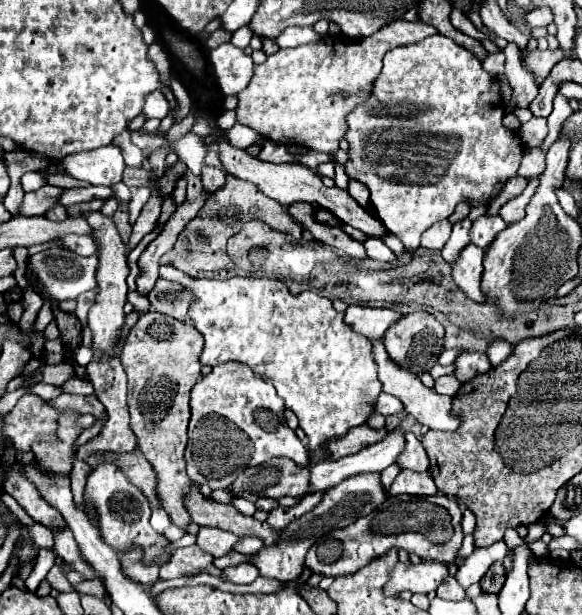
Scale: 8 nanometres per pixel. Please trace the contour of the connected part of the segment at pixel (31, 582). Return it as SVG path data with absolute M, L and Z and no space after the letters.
M39 549L37 562L32 571L32 575L29 575L25 581L25 586L29 591L35 592L40 583L46 578L47 573L55 564L56 555L49 549Z

